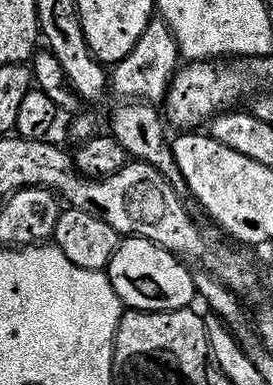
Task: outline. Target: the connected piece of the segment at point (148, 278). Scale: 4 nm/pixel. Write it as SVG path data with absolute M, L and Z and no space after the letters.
M132 236L124 239L114 249L109 260L109 275L111 283L115 285L116 292L128 309L139 314L144 312L176 312L182 308L190 309L194 305L191 303L195 300L195 280L191 277L191 272L186 266L188 267L180 257L174 256L169 250L148 240L143 240L140 236Z

